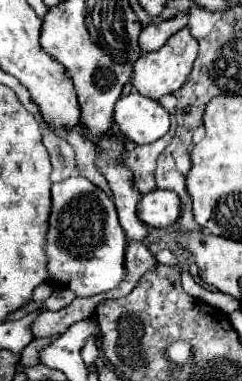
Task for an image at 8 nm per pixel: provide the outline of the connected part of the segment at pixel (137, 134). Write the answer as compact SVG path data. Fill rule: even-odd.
M138 92L122 96L114 108L114 120L118 128L134 144L148 144L162 138L170 128L168 110L152 98Z

